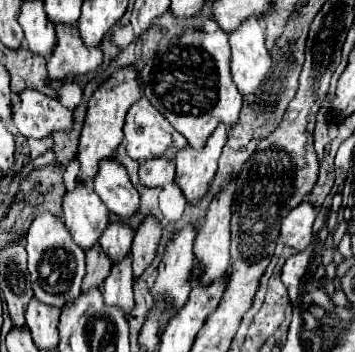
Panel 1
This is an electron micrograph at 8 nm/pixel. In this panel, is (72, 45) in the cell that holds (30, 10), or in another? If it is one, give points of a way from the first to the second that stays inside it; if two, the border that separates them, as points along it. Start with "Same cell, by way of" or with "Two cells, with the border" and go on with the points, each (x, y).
Two cells, with the border (46, 58), (49, 58), (51, 56), (51, 53), (53, 52), (55, 45), (57, 44), (55, 24)

